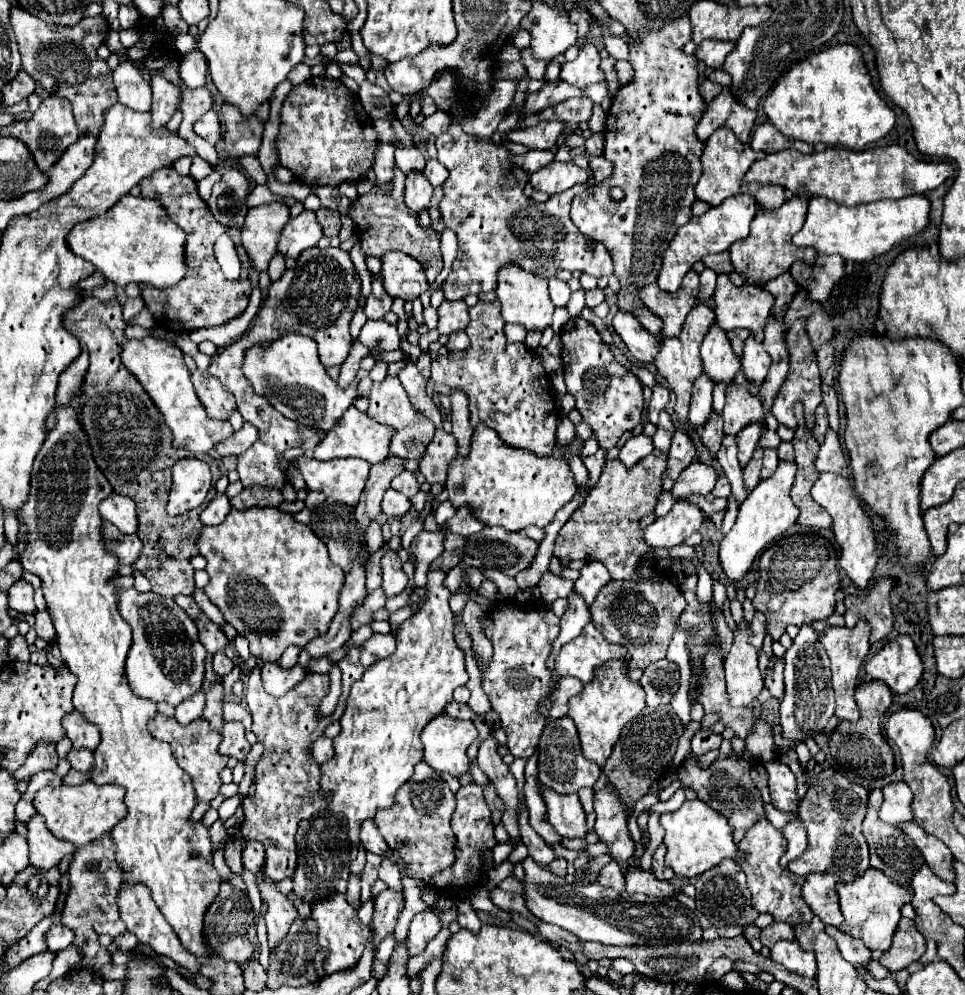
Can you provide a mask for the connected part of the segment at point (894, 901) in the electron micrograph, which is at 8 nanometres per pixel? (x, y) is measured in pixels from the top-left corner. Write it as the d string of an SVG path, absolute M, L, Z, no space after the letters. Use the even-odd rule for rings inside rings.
M870 868L864 876L858 876L852 884L838 884L838 896L844 916L840 930L854 938L860 938L870 950L888 950L892 946L892 936L900 922L900 908L912 902L910 888L894 884L888 876L876 872L874 868Z

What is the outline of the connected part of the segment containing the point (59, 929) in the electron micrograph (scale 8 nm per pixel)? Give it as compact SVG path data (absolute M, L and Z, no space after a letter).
M52 926L48 930L48 936L44 936L44 938L48 942L48 950L58 952L58 950L64 950L66 946L72 944L74 932L70 928L64 928L64 926Z

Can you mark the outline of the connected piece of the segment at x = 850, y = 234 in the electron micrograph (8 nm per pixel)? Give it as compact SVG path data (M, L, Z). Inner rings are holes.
M824 196L808 200L804 228L792 238L794 246L812 246L818 254L838 254L846 262L864 262L886 254L894 244L922 232L928 224L930 202L924 196L906 196L900 200L880 200L870 204L844 206Z

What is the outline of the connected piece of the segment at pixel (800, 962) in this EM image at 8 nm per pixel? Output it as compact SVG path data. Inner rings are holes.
M786 940L776 942L772 946L770 960L782 964L786 970L796 972L800 976L808 976L808 978L816 976L816 958L814 958L814 952L802 950L796 940L792 940L792 942L786 942Z

